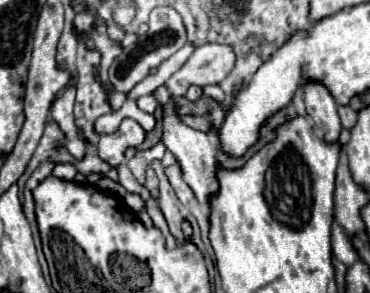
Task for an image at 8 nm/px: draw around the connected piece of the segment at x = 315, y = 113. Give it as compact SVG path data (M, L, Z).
M307 83L305 85L305 107L307 107L307 115L311 117L311 121L327 129L325 141L327 143L337 141L341 133L341 121L337 115L337 103L331 97L331 93L319 83Z

